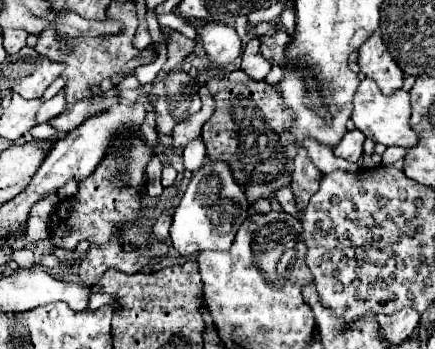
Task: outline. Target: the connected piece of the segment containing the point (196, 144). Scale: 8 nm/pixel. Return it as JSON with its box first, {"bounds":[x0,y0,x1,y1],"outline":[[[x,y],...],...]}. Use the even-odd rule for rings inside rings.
{"bounds":[182,139,206,171],"outline":[[[202,139],[190,141],[190,143],[186,145],[186,149],[184,149],[182,155],[184,155],[184,167],[186,167],[188,171],[200,169],[202,163],[206,161],[206,147],[204,147]]]}

